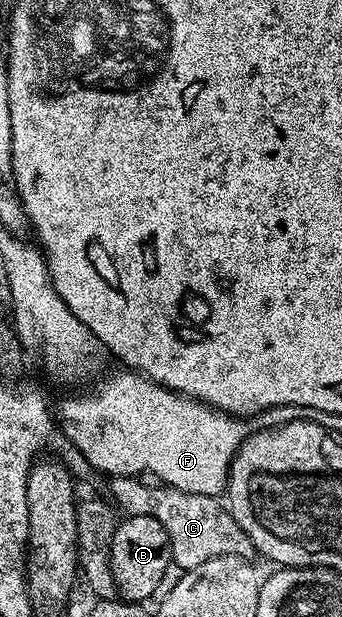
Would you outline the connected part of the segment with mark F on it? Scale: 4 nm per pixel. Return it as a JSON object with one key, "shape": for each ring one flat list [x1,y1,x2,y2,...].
{"shape":[[118,369,111,379,106,379,95,391,87,395,70,395,58,407,58,415,62,418,62,431,74,442,74,447,95,467,98,471,107,471,110,477,137,477,144,470,152,470,164,482,167,487,175,487,184,493,200,493,201,495,221,496,226,490,226,478,230,475,230,462,234,454,240,449,248,434,245,418,228,415,225,411,219,411,213,407,207,407,205,403,199,403,197,399,191,399,189,395,179,395,176,391,170,391,166,387,147,379,145,375,133,369]]}

